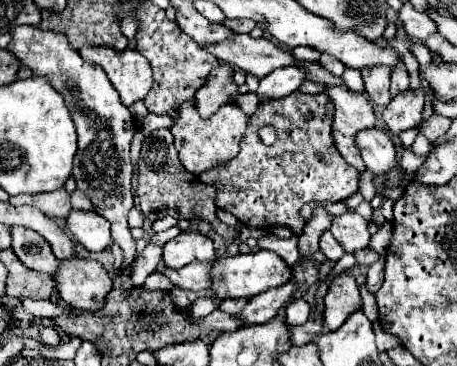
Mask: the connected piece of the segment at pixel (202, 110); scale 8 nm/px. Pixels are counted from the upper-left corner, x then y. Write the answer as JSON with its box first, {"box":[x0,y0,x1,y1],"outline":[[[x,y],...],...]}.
{"box":[196,63,236,119],"outline":[[[222,63],[206,77],[206,83],[196,91],[196,109],[202,119],[208,119],[214,111],[218,111],[220,105],[228,101],[228,97],[236,95],[236,85],[230,77],[232,67]]]}

